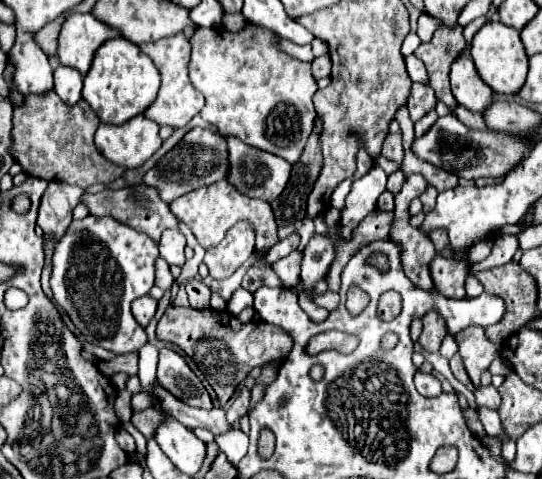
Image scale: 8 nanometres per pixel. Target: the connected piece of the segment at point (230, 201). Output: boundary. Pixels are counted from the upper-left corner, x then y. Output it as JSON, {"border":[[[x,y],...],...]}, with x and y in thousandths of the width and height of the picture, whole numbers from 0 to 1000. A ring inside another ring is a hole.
{"border":[[[415,376],[397,380],[389,388],[375,388],[367,397],[345,401],[338,409],[330,409],[327,418],[315,422],[315,438],[319,447],[352,476],[352,484],[360,489],[360,497],[367,501],[367,509],[382,522],[389,514],[397,514],[404,505],[404,497],[411,497],[419,489],[419,480],[426,472],[434,472],[437,463],[463,463],[467,480],[470,480],[470,522],[478,526],[493,526],[500,514],[507,514],[515,505],[511,497],[511,468],[504,459],[504,443],[500,430],[489,426],[485,418],[459,418],[456,409],[445,409],[445,401],[430,397],[426,384],[419,384]]]}

